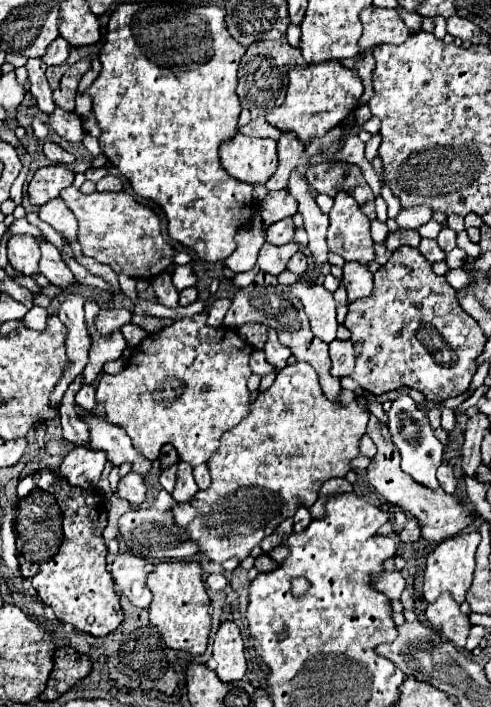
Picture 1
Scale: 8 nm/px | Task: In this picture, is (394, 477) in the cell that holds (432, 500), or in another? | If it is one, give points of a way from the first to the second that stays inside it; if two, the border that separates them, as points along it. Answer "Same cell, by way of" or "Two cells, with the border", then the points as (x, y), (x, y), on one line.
Same cell, by way of (413, 493)

